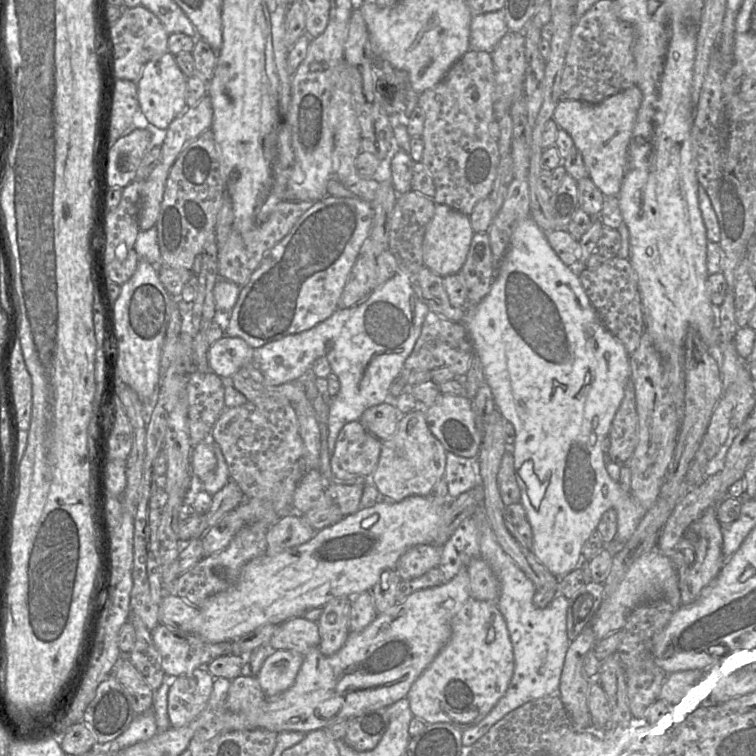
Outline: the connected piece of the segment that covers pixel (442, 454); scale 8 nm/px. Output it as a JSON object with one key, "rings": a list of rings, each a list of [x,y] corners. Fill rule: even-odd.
{"rings":[[[410,411],[400,416],[394,435],[382,441],[379,460],[370,483],[377,488],[385,502],[400,502],[413,495],[427,496],[444,476],[446,452],[441,442],[430,432],[424,411]]]}

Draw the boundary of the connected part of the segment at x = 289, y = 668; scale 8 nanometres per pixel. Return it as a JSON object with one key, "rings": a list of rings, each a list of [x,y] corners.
{"rings":[[[275,650],[265,659],[256,677],[266,697],[274,697],[293,685],[303,659],[303,655],[289,650]]]}

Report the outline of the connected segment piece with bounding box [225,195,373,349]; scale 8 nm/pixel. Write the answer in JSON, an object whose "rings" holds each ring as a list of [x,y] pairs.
{"rings":[[[326,196],[314,202],[294,224],[288,234],[262,258],[258,267],[241,287],[239,297],[229,312],[225,334],[243,339],[252,349],[288,335],[310,330],[324,322],[339,308],[349,274],[370,234],[373,220],[371,203],[358,197]]]}

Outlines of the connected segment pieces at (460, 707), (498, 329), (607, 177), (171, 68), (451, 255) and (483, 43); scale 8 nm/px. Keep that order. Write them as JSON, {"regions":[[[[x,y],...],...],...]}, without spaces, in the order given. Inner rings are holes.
{"regions":[[[[469,598],[451,623],[449,641],[412,684],[406,698],[415,718],[426,724],[448,723],[462,731],[480,724],[507,693],[514,675],[514,653],[506,621],[496,602]]],[[[527,217],[520,221],[515,228],[509,248],[500,263],[489,293],[478,305],[468,307],[464,310],[465,315],[463,324],[468,333],[473,350],[482,362],[484,380],[491,389],[497,409],[500,411],[504,420],[512,424],[515,430],[516,436],[513,444],[514,469],[516,472],[517,484],[520,489],[520,503],[525,509],[526,518],[532,529],[533,546],[531,552],[551,574],[557,578],[562,578],[577,568],[584,543],[597,529],[602,515],[607,510],[614,509],[617,513],[617,533],[615,539],[620,545],[624,545],[628,542],[647,512],[637,503],[630,492],[624,491],[619,482],[611,479],[606,470],[605,454],[602,450],[602,442],[609,436],[613,418],[624,398],[625,386],[630,380],[630,355],[627,353],[623,343],[611,334],[601,322],[582,287],[579,275],[574,273],[569,266],[561,261],[550,246],[546,238],[546,233],[531,217]],[[527,460],[533,462],[534,471],[540,485],[542,488],[545,488],[544,500],[538,507],[532,505],[527,494],[526,486],[519,476],[519,469]]],[[[635,85],[599,103],[567,99],[559,100],[555,107],[553,119],[571,136],[583,156],[589,177],[605,197],[619,196],[628,170],[628,147],[642,98],[640,88]]],[[[169,51],[148,61],[136,84],[141,111],[147,121],[160,130],[166,130],[170,123],[187,108],[185,101],[187,77],[177,65],[175,55]]],[[[436,204],[422,244],[423,264],[441,277],[458,274],[466,260],[474,235],[469,217],[447,205]]],[[[503,9],[473,15],[470,25],[469,49],[491,53],[508,31]]]]}

